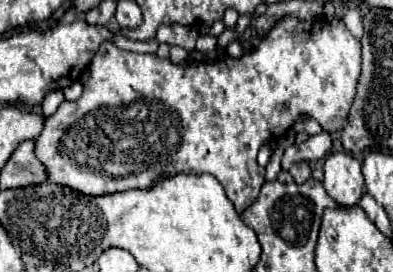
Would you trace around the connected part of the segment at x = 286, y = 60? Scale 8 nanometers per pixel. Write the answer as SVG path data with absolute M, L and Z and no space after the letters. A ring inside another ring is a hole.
M284 16L276 22L276 26L262 38L262 42L254 48L254 52L244 54L240 60L238 58L222 58L216 62L202 62L202 64L172 64L168 58L160 60L156 54L136 54L118 48L114 42L102 42L98 48L96 56L92 58L88 66L88 78L84 82L82 96L74 102L62 102L56 114L46 118L42 134L36 138L36 156L40 162L46 164L48 170L48 180L60 186L68 186L76 192L82 192L86 196L106 196L106 194L116 194L116 192L126 192L126 190L148 190L158 178L166 176L176 176L176 174L212 174L226 190L226 196L230 202L234 202L234 208L242 214L248 206L252 206L258 196L260 188L266 182L264 174L260 174L260 166L256 164L256 154L258 150L272 138L284 136L290 126L300 118L300 116L310 116L320 122L320 126L326 132L338 132L344 128L344 118L348 116L350 104L356 96L356 84L360 78L360 42L348 32L344 22L338 22L332 26L326 20L320 22L302 22L296 16Z

